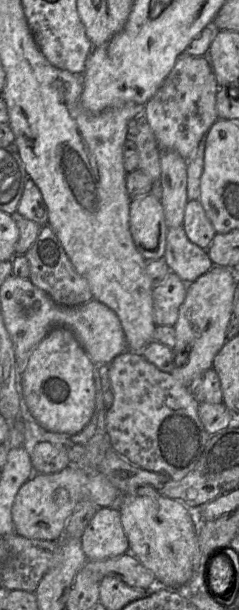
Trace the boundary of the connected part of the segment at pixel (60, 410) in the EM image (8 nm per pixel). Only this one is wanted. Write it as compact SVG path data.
M54 327L31 352L23 372L23 389L26 404L39 425L52 432L73 435L90 422L95 410L95 364L90 359L74 333L65 327Z

